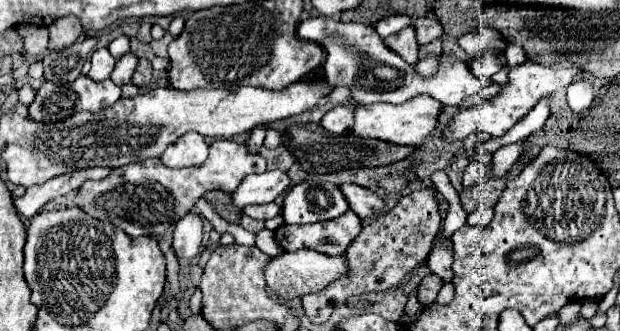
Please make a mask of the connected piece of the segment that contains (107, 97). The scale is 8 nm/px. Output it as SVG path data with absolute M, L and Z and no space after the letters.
M79 75L73 83L45 81L39 87L33 103L29 105L29 117L39 123L57 123L57 121L63 121L63 119L75 115L77 111L103 111L103 109L111 107L119 97L121 97L121 89L117 85L113 85L111 79L97 83L85 75Z

